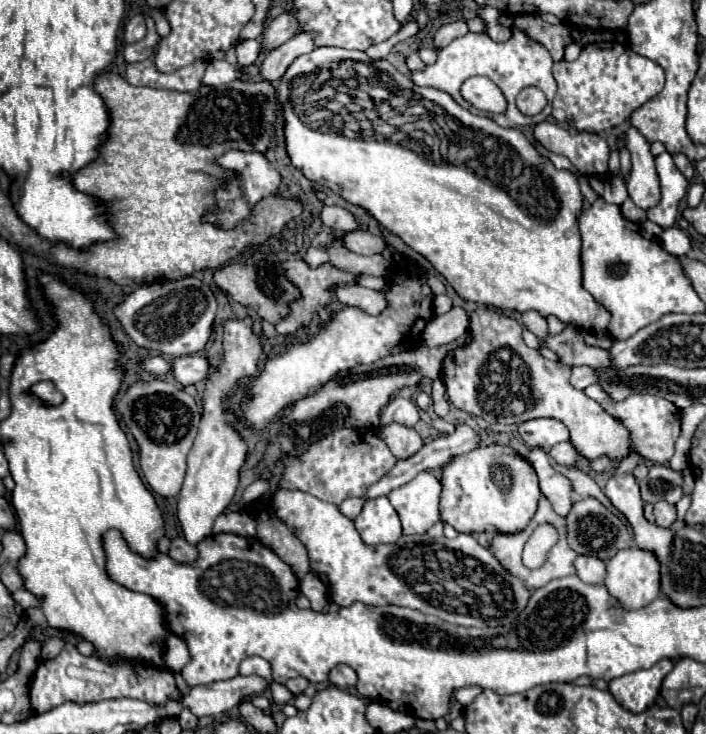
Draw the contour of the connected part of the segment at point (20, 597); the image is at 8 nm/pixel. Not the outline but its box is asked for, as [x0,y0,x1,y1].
[13,589,37,609]

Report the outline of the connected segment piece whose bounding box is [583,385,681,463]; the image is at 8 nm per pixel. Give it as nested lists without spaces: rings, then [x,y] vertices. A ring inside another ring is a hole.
[[[589,385],[583,393],[595,399],[611,417],[619,419],[625,425],[625,429],[629,431],[633,453],[639,453],[653,463],[667,463],[673,457],[675,441],[681,433],[681,423],[679,423],[679,409],[671,401],[665,401],[663,397],[653,397],[653,395],[645,395],[645,397],[631,395],[625,401],[615,403],[615,401],[609,401],[609,397],[605,397],[605,391],[601,391],[599,385]]]

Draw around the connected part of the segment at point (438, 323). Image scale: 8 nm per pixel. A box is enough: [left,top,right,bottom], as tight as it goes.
[423,307,469,347]

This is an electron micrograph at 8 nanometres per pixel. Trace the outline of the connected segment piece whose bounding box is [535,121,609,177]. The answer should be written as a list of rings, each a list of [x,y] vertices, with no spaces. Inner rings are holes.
[[[543,121],[535,127],[535,139],[547,151],[565,155],[581,175],[607,177],[609,145],[597,133],[571,133],[557,123]]]

